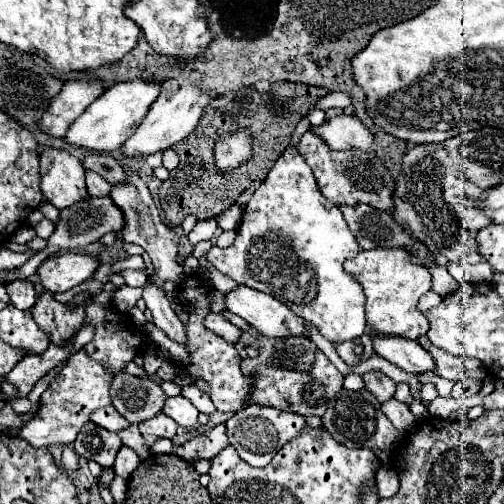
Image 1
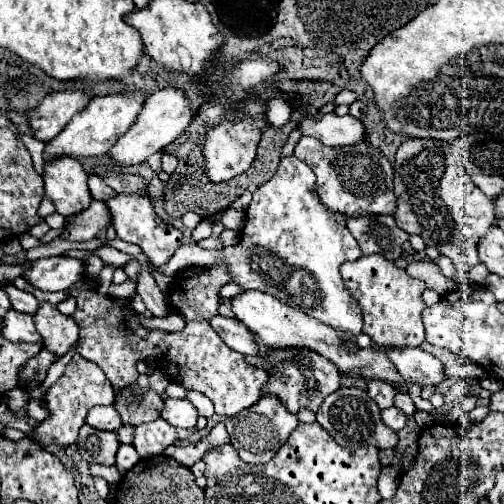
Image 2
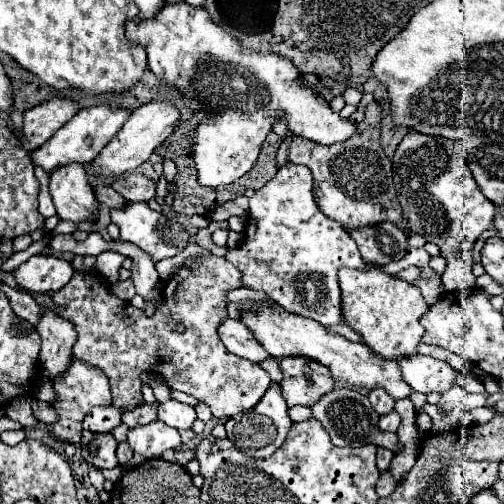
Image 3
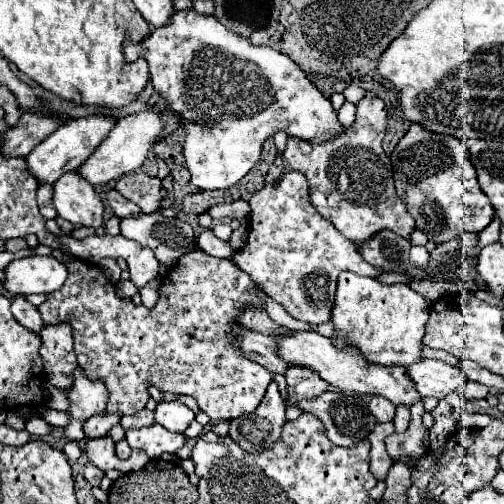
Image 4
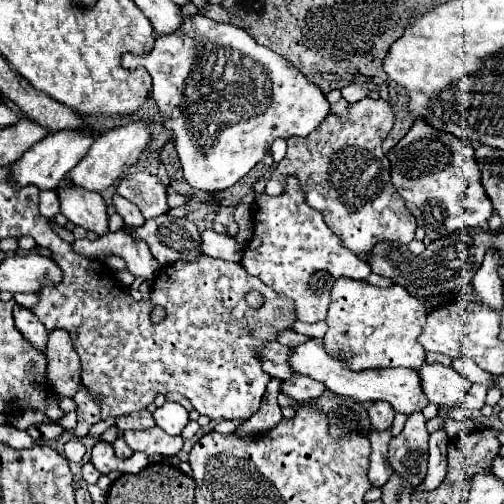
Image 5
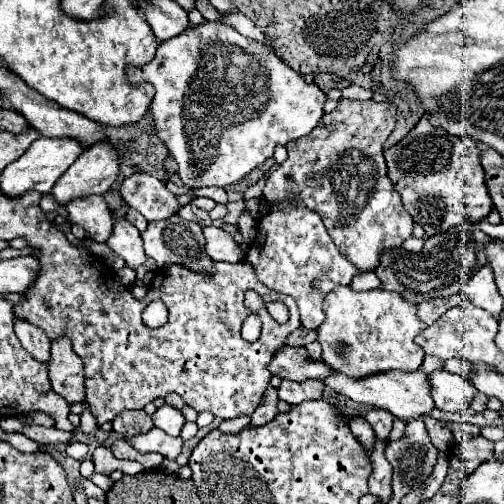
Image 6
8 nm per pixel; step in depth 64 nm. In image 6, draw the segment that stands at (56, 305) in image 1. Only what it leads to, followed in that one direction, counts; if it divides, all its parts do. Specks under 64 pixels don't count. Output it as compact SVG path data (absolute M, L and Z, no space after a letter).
M58 340L52 344L52 356L48 362L52 390L60 394L68 404L84 404L84 366L82 360L72 352L68 340Z

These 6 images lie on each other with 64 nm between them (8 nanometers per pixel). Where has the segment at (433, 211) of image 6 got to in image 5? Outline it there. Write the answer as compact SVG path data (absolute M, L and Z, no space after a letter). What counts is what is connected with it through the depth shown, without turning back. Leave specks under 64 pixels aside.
M416 118L410 132L386 154L390 160L390 176L398 194L404 198L406 208L416 216L418 226L426 230L428 240L448 236L464 226L482 226L492 216L492 202L480 182L480 168L474 158L474 146L470 140L452 136L448 132L428 126L422 118Z

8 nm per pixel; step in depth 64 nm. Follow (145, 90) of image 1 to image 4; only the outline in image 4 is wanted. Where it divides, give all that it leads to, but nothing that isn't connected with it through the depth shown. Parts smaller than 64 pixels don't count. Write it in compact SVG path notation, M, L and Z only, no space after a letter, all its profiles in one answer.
M94 114L88 118L78 118L78 120L68 120L62 124L56 132L52 132L44 142L40 142L28 156L26 156L26 170L30 176L34 176L40 184L54 184L64 172L72 172L80 168L80 164L94 152L96 144L108 136L108 132L114 128L116 120Z

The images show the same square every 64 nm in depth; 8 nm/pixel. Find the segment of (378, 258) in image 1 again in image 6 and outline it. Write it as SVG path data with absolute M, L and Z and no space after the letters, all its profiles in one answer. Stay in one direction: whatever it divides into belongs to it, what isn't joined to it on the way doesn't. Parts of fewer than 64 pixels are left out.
M340 286L324 300L324 322L318 326L318 342L322 346L322 360L354 378L366 378L380 372L402 370L416 372L422 364L424 352L416 346L414 338L426 328L416 316L416 304L408 304L396 292L382 288L368 292L354 292L350 286Z

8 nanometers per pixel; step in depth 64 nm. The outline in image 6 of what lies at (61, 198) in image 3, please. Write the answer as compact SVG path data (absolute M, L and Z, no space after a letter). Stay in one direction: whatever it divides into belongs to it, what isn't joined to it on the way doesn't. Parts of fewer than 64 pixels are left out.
M86 196L84 200L74 200L66 206L66 210L70 222L80 224L88 232L88 238L94 242L106 242L110 238L114 218L102 196Z

